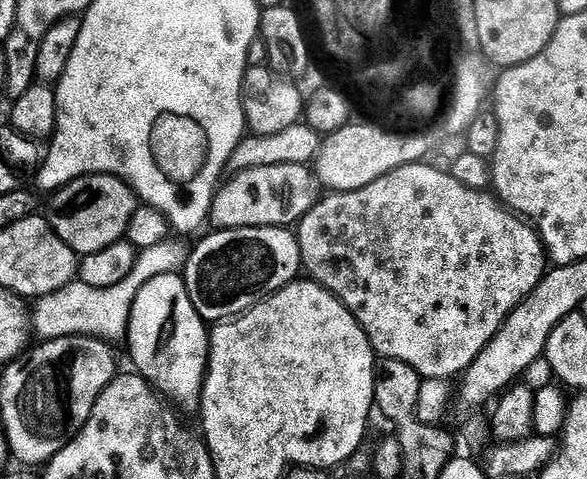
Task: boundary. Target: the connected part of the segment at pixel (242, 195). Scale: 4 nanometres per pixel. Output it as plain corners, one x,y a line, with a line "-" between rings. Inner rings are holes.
295,164
251,168
234,173
232,177
218,189
213,198
211,222
217,230
260,226
296,227
301,217
319,200
323,190
316,173
309,166

